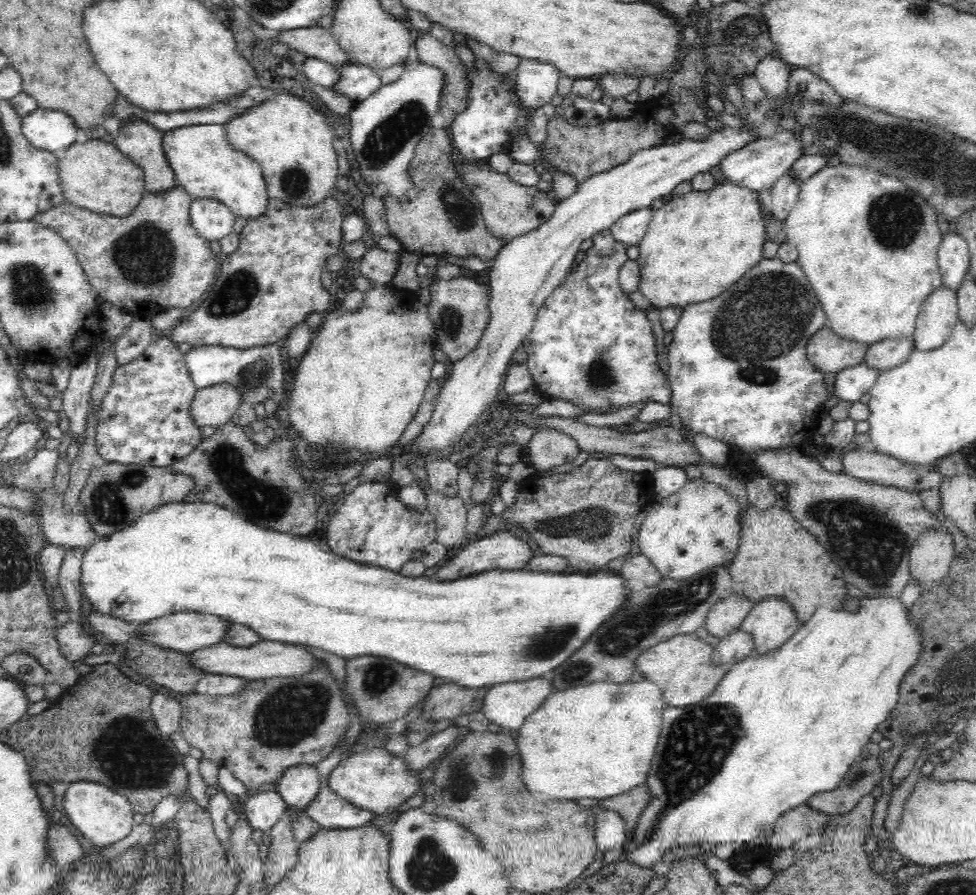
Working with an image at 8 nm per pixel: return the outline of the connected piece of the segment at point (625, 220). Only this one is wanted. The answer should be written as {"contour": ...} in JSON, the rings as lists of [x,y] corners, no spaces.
{"contour":[[[650,206],[633,210],[619,218],[609,229],[615,240],[628,246],[638,245],[649,227],[653,209]]]}

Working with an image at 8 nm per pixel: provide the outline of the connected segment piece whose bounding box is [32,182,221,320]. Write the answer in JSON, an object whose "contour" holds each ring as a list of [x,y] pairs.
{"contour":[[[176,182],[164,192],[148,193],[129,215],[122,218],[95,213],[63,202],[57,207],[38,213],[32,220],[55,230],[73,249],[75,257],[99,296],[100,302],[118,306],[134,319],[146,320],[169,308],[184,310],[200,300],[218,276],[220,257],[212,253],[210,241],[199,237],[189,213],[192,198]]]}

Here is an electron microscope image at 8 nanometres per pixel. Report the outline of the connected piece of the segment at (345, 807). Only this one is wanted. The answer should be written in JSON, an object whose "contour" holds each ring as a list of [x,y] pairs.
{"contour":[[[332,752],[315,765],[321,779],[321,790],[317,798],[305,807],[305,812],[324,830],[350,830],[365,826],[373,819],[373,814],[368,810],[361,810],[339,798],[330,789],[330,773],[342,760],[341,752]]]}

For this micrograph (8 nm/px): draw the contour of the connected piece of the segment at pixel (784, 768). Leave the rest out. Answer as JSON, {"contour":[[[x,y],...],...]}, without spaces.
{"contour":[[[874,594],[874,597],[864,598],[860,608],[862,610],[858,612],[838,612],[830,610],[828,605],[819,606],[810,620],[800,624],[798,630],[781,647],[766,654],[752,654],[727,668],[726,674],[709,697],[690,706],[666,706],[662,716],[662,736],[652,760],[650,778],[646,780],[651,800],[637,819],[631,838],[622,845],[621,854],[628,862],[653,870],[656,863],[666,862],[674,852],[680,851],[681,846],[690,843],[709,842],[720,846],[734,840],[742,845],[749,845],[754,839],[770,840],[770,836],[774,834],[774,826],[782,816],[806,805],[812,796],[832,791],[840,785],[850,768],[862,759],[862,749],[870,742],[872,732],[882,720],[888,718],[890,710],[896,706],[902,677],[918,661],[918,654],[922,650],[920,631],[916,630],[918,625],[914,625],[906,610],[902,610],[900,600],[884,600],[884,597]]]}

